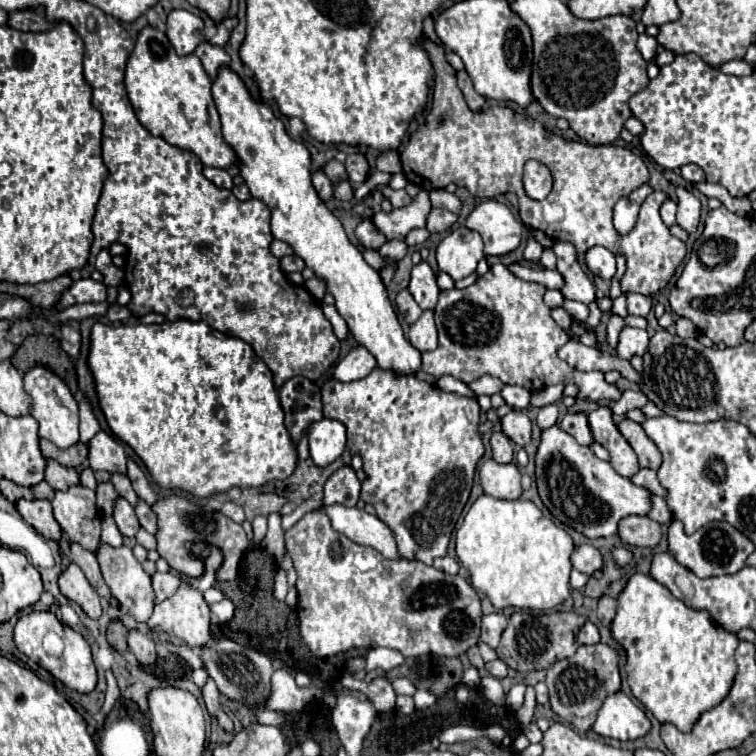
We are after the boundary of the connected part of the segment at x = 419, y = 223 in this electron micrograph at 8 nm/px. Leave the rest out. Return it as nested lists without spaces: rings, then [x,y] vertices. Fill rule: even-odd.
[[[420,190],[408,206],[396,208],[390,214],[378,212],[372,216],[374,226],[378,226],[378,232],[386,236],[386,240],[402,240],[412,228],[424,228],[426,216],[430,212],[430,198],[428,190]]]

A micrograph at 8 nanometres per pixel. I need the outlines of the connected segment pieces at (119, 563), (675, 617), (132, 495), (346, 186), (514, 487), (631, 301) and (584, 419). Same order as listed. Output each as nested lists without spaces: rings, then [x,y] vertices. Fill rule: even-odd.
[[[106,542],[100,544],[98,552],[98,562],[100,562],[100,568],[102,568],[102,574],[104,574],[104,580],[112,592],[112,596],[120,602],[122,608],[126,608],[138,622],[146,622],[152,614],[152,608],[154,608],[154,592],[152,592],[152,586],[150,586],[150,576],[142,570],[142,564],[134,558],[132,550],[128,546],[110,546]]]
[[[632,574],[628,578],[628,584],[618,596],[618,610],[610,630],[612,636],[626,648],[626,674],[632,694],[660,722],[672,722],[678,730],[690,732],[698,716],[720,704],[730,692],[730,686],[736,676],[736,634],[724,632],[706,610],[694,610],[686,606],[682,600],[674,598],[674,594],[670,594],[670,590],[656,582],[652,576]]]
[[[112,474],[110,482],[114,484],[116,492],[118,492],[122,498],[126,498],[132,506],[136,506],[138,496],[136,496],[136,492],[134,492],[134,488],[132,488],[132,482],[130,482],[130,478],[128,478],[126,474]]]
[[[342,180],[338,184],[334,184],[334,198],[336,200],[350,200],[354,194],[352,194],[352,186],[348,180]]]
[[[486,460],[480,468],[480,484],[486,494],[504,500],[516,500],[522,494],[520,472],[514,464],[498,464],[494,460]]]
[[[626,294],[628,298],[628,312],[636,316],[648,316],[652,310],[652,298],[644,294]]]
[[[574,412],[574,414],[566,414],[564,420],[560,422],[560,428],[568,434],[572,434],[580,444],[590,446],[594,442],[592,438],[592,430],[588,424],[588,416],[584,412]]]

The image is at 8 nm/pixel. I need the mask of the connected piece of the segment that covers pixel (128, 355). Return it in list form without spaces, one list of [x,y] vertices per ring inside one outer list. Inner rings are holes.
[[[174,320],[174,322],[162,322],[162,324],[140,324],[140,322],[126,322],[118,326],[104,326],[104,324],[94,324],[92,328],[92,348],[90,348],[90,358],[88,358],[90,370],[96,380],[96,392],[100,400],[100,408],[106,416],[106,422],[110,430],[130,444],[134,452],[142,458],[146,464],[148,472],[152,478],[162,486],[162,488],[180,488],[184,492],[194,494],[196,498],[208,498],[214,494],[228,492],[230,488],[250,488],[250,486],[262,486],[270,480],[284,480],[294,472],[294,466],[298,464],[298,454],[296,446],[290,438],[290,432],[284,426],[284,414],[282,414],[282,404],[278,402],[278,390],[272,382],[270,368],[262,358],[258,358],[252,350],[250,344],[242,342],[240,338],[226,336],[218,330],[212,330],[206,322],[192,322],[192,320]]]

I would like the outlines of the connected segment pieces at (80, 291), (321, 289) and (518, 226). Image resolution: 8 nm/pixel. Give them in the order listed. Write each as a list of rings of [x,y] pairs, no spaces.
[[[92,278],[74,282],[64,294],[56,308],[66,308],[74,304],[86,304],[86,302],[104,302],[108,298],[108,290],[104,282],[96,282]]]
[[[312,278],[312,280],[306,280],[304,286],[310,290],[310,294],[316,298],[316,300],[322,300],[324,294],[326,294],[326,286],[322,286],[322,282],[318,282],[318,278]]]
[[[496,200],[480,202],[466,218],[466,226],[482,236],[486,256],[508,254],[522,238],[522,222],[514,218],[506,204]]]

